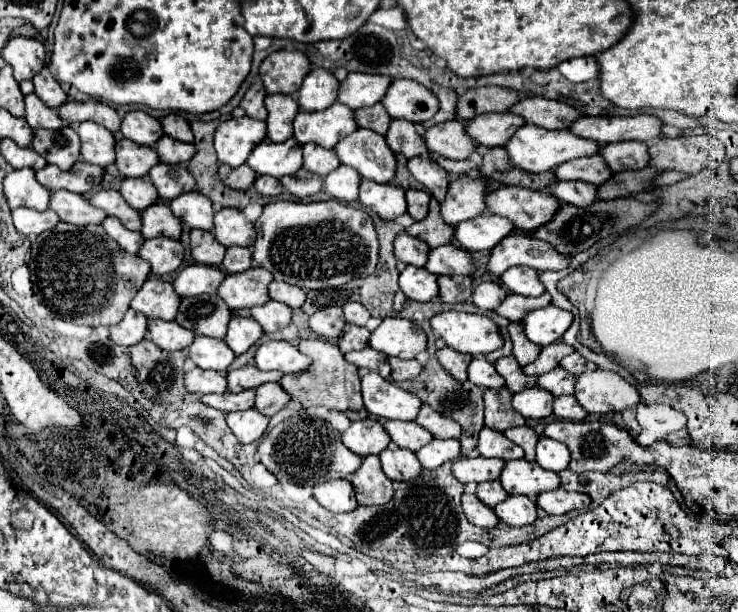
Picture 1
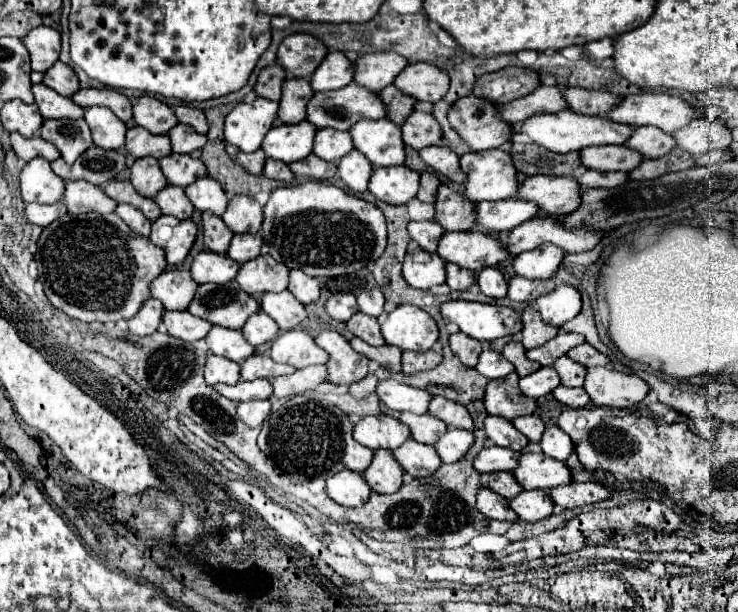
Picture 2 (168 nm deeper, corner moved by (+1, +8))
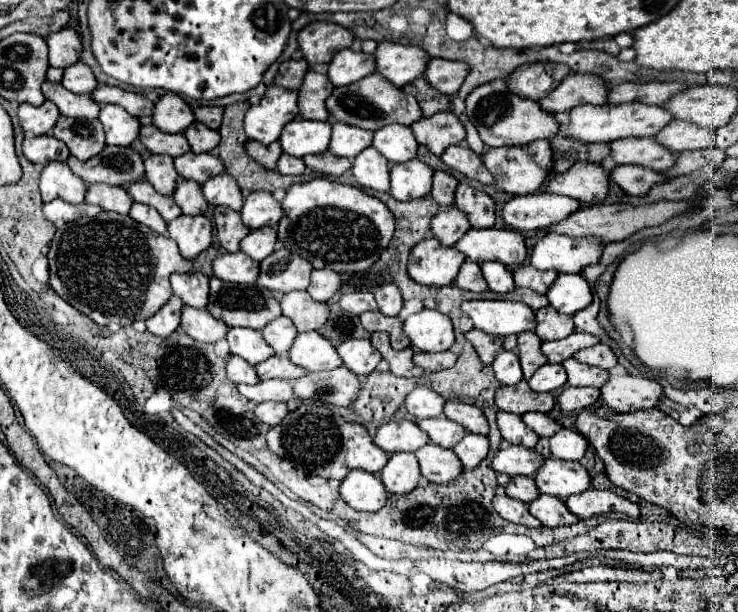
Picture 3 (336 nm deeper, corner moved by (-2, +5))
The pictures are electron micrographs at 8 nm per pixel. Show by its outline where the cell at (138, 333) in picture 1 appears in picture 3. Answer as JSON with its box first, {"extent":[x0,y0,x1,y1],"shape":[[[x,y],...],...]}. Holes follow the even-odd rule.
{"extent":[147,295,183,337],"shape":[[[173,295],[165,307],[161,307],[151,319],[147,319],[147,329],[153,333],[153,335],[159,335],[159,337],[169,337],[177,327],[179,327],[179,319],[181,319],[181,309],[183,309],[183,303],[177,295]]]}

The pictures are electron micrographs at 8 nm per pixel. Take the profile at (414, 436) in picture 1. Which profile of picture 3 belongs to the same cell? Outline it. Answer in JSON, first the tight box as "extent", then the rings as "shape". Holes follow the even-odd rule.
{"extent":[417,417,467,447],"shape":[[[447,417],[421,419],[421,421],[417,421],[417,425],[431,437],[433,443],[437,443],[441,447],[455,447],[467,435],[467,431],[459,423],[455,423]]]}

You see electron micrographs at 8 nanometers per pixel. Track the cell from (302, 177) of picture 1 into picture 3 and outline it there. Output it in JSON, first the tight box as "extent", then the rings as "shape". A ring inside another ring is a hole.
{"extent":[303,151,351,177],"shape":[[[329,151],[325,153],[317,153],[317,155],[305,155],[303,157],[305,165],[317,173],[325,173],[325,175],[333,175],[333,177],[339,177],[343,175],[345,171],[351,169],[351,161],[345,159],[345,157],[337,157]]]}

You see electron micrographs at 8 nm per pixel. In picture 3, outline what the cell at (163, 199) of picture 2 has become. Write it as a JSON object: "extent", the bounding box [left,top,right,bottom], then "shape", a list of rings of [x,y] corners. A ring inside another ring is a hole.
{"extent":[173,181,207,215],"shape":[[[181,181],[173,193],[175,203],[183,209],[185,215],[201,215],[207,211],[207,203],[205,197],[201,195],[201,185],[193,183],[193,181]]]}

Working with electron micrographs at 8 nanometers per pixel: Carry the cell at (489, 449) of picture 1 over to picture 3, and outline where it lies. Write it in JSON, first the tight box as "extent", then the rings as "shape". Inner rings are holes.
{"extent":[497,411,539,449],"shape":[[[499,411],[497,425],[499,425],[503,439],[507,439],[511,443],[519,443],[519,445],[533,449],[535,443],[539,441],[537,433],[533,433],[533,429],[529,429],[529,427],[525,427],[525,423],[521,423],[521,415],[509,415],[505,411]]]}

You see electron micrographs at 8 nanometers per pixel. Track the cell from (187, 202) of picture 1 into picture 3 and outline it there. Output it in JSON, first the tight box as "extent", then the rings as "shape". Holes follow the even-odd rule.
{"extent":[203,173,243,211],"shape":[[[221,173],[213,179],[209,179],[203,185],[203,195],[209,205],[231,207],[233,211],[241,211],[241,207],[243,207],[243,193],[237,187],[237,181],[229,173]]]}

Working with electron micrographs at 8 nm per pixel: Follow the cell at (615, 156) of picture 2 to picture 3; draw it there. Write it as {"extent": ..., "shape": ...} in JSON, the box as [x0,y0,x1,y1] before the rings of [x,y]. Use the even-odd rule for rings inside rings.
{"extent":[611,137,675,171],"shape":[[[655,137],[645,139],[621,139],[611,143],[611,157],[617,165],[643,165],[655,171],[667,171],[673,167],[675,153],[669,151],[665,145],[657,143]]]}

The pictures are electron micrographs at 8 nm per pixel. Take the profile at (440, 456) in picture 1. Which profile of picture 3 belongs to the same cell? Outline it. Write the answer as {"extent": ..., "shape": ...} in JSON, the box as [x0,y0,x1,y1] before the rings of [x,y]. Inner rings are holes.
{"extent":[455,433,489,469],"shape":[[[467,433],[455,447],[455,455],[461,459],[465,469],[477,467],[489,453],[489,439],[485,435],[473,435]]]}

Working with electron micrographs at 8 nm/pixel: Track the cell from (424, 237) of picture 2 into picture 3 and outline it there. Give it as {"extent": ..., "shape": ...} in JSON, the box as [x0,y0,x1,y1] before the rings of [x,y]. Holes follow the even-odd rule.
{"extent":[431,209,471,247],"shape":[[[445,209],[441,213],[437,213],[433,217],[433,223],[431,223],[431,229],[435,233],[435,237],[451,247],[455,245],[471,227],[469,227],[469,219],[465,219],[465,213],[463,211],[457,211],[457,209]]]}

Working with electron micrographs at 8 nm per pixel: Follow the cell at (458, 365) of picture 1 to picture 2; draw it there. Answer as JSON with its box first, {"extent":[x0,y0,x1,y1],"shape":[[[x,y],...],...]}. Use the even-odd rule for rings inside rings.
{"extent":[450,332,482,368],"shape":[[[456,332],[456,334],[450,336],[450,348],[458,356],[458,360],[462,360],[462,364],[466,364],[468,368],[474,368],[476,366],[478,354],[482,352],[480,342],[478,340],[470,340],[462,332]]]}

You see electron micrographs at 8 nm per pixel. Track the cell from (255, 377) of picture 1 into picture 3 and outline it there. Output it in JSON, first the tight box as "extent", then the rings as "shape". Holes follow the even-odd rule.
{"extent":[257,357,307,379],"shape":[[[269,357],[267,361],[259,363],[257,365],[257,375],[259,379],[275,379],[275,377],[281,377],[281,379],[299,379],[301,375],[305,375],[307,371],[303,367],[297,367],[295,363],[291,363],[289,359],[285,357]]]}

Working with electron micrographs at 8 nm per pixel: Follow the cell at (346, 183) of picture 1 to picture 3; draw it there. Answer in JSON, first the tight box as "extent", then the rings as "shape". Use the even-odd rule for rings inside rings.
{"extent":[353,149,389,191],"shape":[[[363,149],[353,161],[353,175],[361,187],[389,191],[389,161],[375,149]]]}

